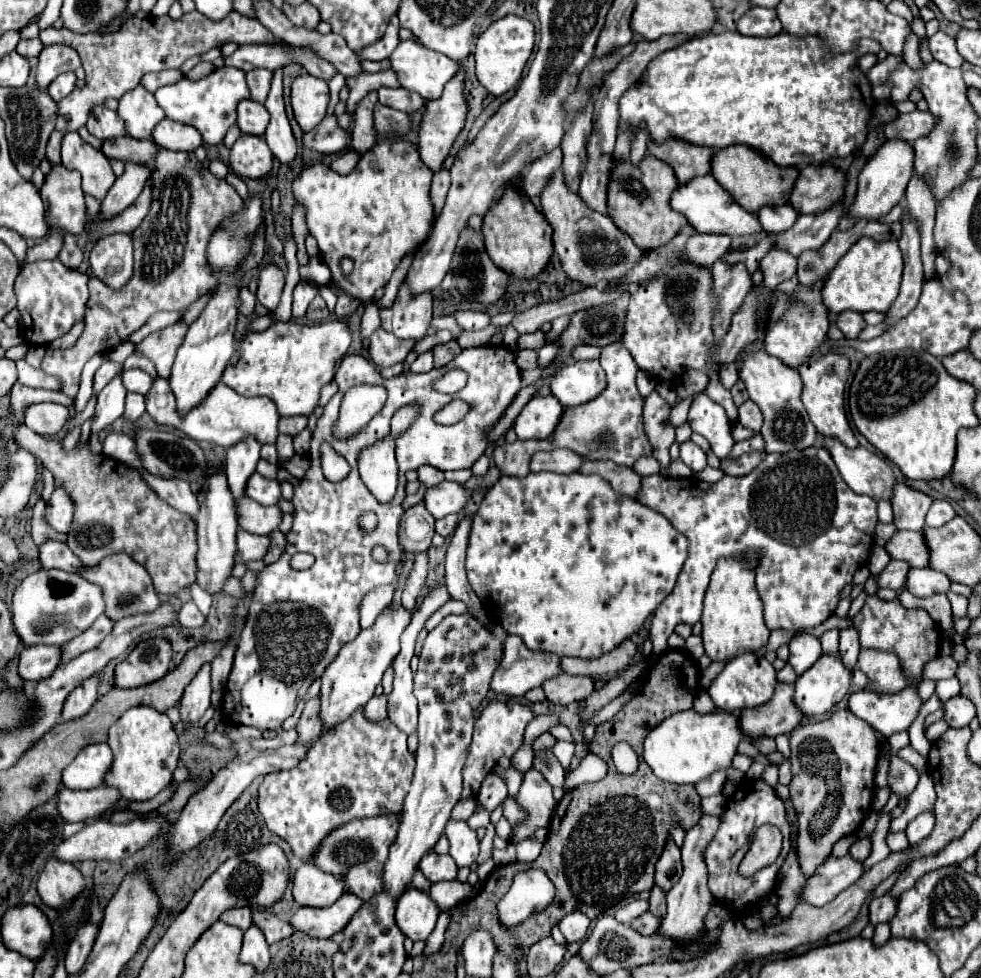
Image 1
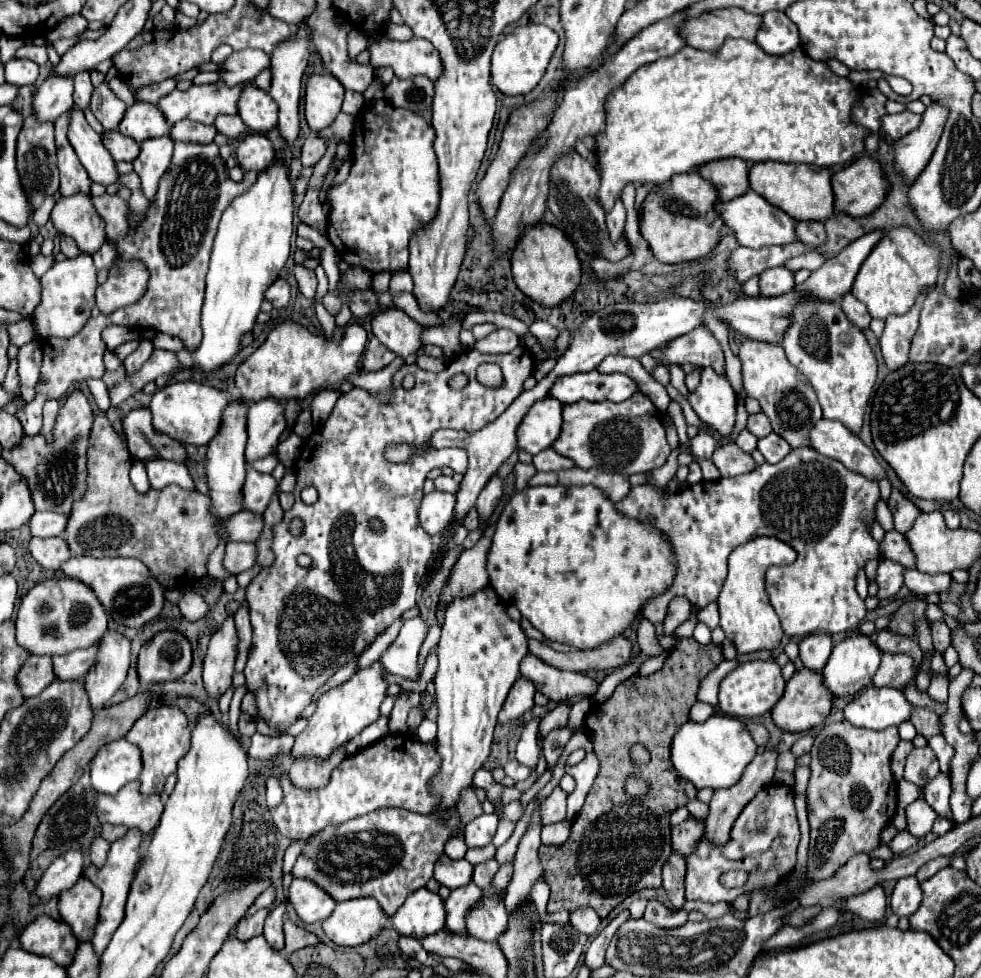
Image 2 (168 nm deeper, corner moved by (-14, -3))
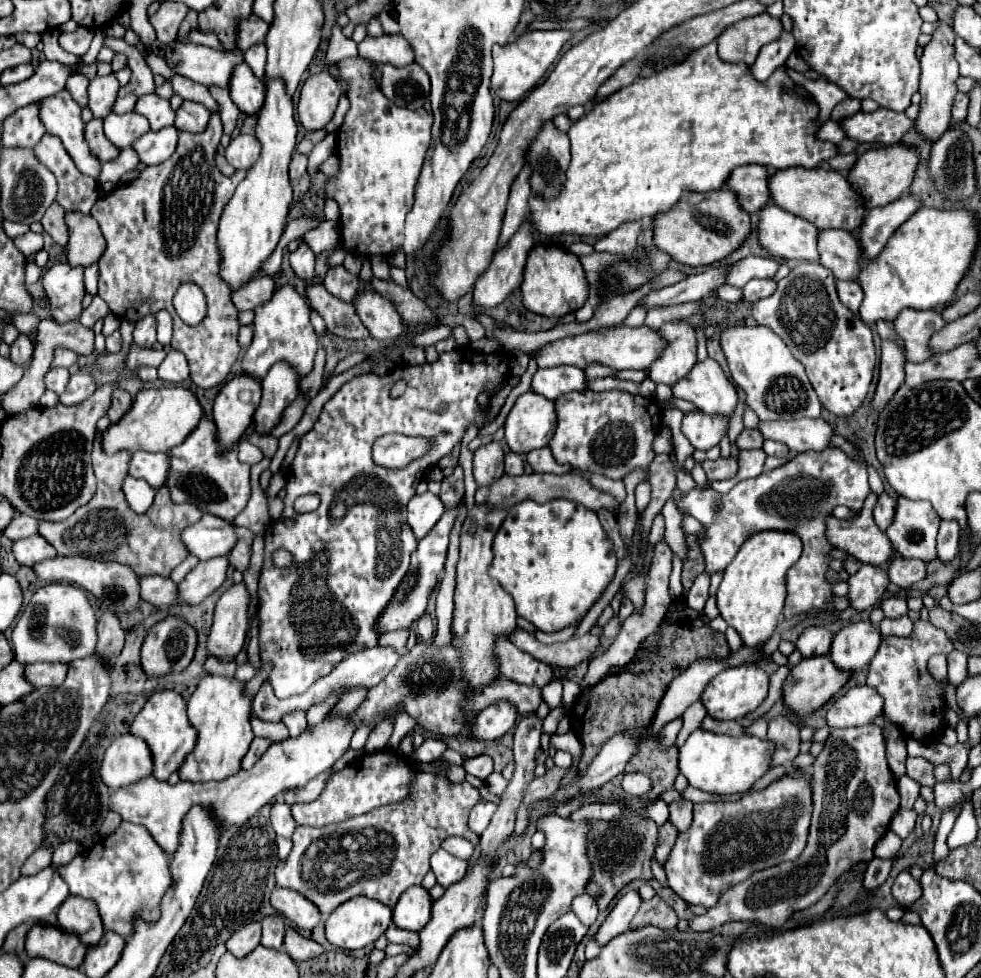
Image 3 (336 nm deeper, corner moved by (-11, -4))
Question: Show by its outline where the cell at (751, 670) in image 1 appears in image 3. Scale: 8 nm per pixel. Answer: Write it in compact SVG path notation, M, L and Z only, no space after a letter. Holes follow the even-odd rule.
M739 665L739 667L729 667L715 675L711 683L705 687L701 701L707 709L707 713L715 719L741 719L747 713L755 711L767 697L769 691L769 675L759 667L759 665Z

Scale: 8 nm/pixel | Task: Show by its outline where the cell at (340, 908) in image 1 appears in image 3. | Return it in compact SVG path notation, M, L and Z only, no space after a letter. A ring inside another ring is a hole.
M353 897L327 919L327 941L341 949L361 949L375 943L391 925L391 909L369 897Z

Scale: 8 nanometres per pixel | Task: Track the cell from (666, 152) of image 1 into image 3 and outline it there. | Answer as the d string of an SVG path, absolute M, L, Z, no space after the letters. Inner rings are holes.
M737 167L731 171L725 187L737 195L737 203L741 209L755 217L755 213L769 201L767 189L767 169L765 167Z

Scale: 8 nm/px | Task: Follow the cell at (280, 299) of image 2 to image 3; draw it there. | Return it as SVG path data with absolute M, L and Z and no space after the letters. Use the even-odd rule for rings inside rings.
M261 275L253 283L249 283L249 287L243 287L241 291L237 291L237 295L233 295L233 303L239 311L247 311L247 309L265 305L273 297L273 293L275 293L273 277Z

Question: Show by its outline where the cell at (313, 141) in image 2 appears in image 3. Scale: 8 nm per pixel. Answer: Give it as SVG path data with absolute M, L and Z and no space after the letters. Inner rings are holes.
M295 153L293 161L291 161L291 167L289 167L289 177L299 179L305 173L305 169L307 169L307 155Z

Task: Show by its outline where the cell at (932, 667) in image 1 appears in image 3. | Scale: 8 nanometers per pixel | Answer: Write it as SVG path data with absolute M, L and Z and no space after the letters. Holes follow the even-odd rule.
M899 617L899 619L883 619L881 625L881 637L897 635L897 637L909 637L913 631L913 623L909 617Z

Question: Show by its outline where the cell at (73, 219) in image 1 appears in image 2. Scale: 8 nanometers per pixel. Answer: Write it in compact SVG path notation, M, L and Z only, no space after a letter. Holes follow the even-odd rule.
M74 194L72 198L60 198L52 210L50 216L52 224L56 226L56 230L60 234L66 234L70 238L76 240L78 248L82 254L94 254L96 250L100 250L100 246L106 242L106 234L104 234L104 220L96 214L90 196L84 194Z

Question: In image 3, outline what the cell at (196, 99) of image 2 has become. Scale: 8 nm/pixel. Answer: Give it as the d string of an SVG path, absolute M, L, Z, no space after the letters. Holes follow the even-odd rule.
M155 93L141 97L137 101L135 109L149 119L153 131L157 131L157 129L161 129L165 125L173 125L173 121L175 121L175 111L173 111L171 103L167 99L161 99Z

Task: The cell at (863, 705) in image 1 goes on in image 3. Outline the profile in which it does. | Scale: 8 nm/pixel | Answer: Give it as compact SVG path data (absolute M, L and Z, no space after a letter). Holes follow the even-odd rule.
M855 685L827 711L829 727L861 727L883 715L883 699L869 685Z

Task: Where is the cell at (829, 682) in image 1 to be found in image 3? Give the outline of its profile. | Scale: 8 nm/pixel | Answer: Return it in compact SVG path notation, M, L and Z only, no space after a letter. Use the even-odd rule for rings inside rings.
M859 621L843 627L831 645L829 659L837 669L855 675L871 663L881 645L881 633L869 621Z

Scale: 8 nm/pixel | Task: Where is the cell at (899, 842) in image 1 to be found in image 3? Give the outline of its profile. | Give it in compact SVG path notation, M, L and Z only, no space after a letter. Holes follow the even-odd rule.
M887 831L887 833L885 833L885 837L875 845L875 857L895 859L895 857L897 857L897 853L899 853L899 849L901 849L901 843L903 843L903 841L901 841L895 833Z

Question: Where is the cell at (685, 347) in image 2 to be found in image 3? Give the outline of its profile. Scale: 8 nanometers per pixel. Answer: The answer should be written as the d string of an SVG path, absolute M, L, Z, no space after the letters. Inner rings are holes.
M609 327L603 331L591 331L575 337L563 337L553 343L547 343L531 353L531 359L535 359L537 367L557 367L557 365L575 365L585 369L589 363L599 361L603 365L609 365L613 369L649 369L653 361L657 361L663 351L667 349L667 339L661 335L661 331L655 331L651 327Z

